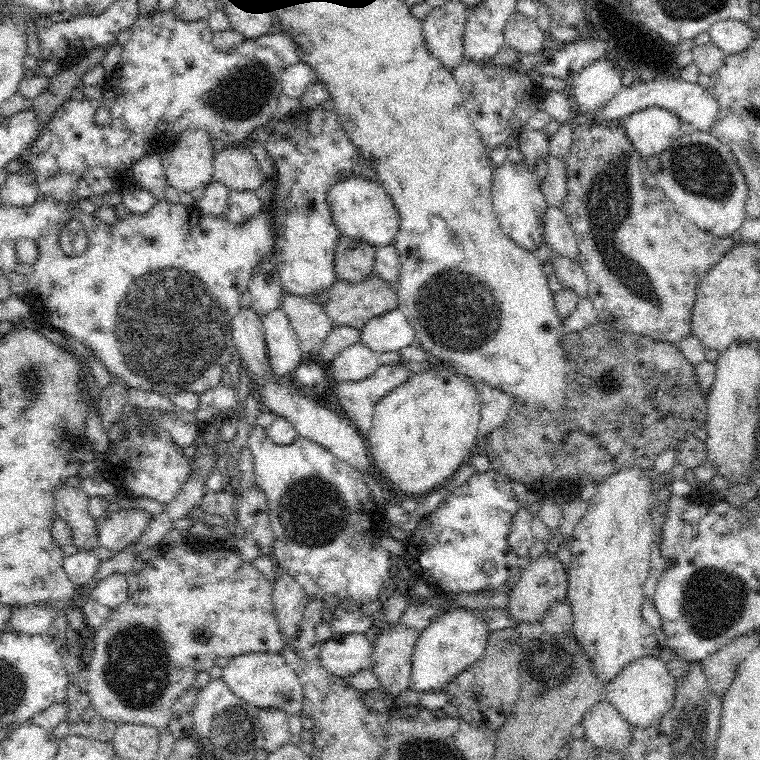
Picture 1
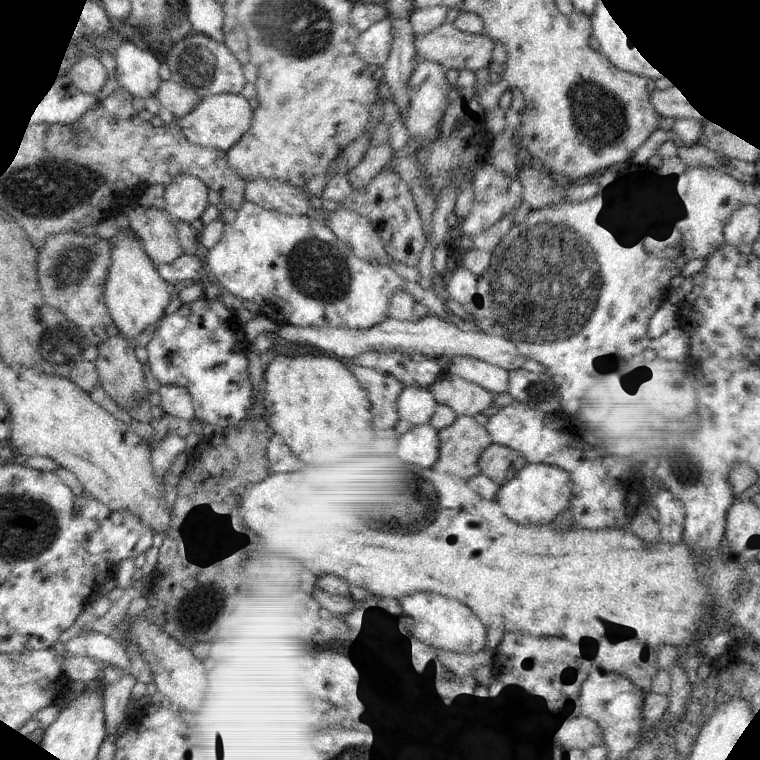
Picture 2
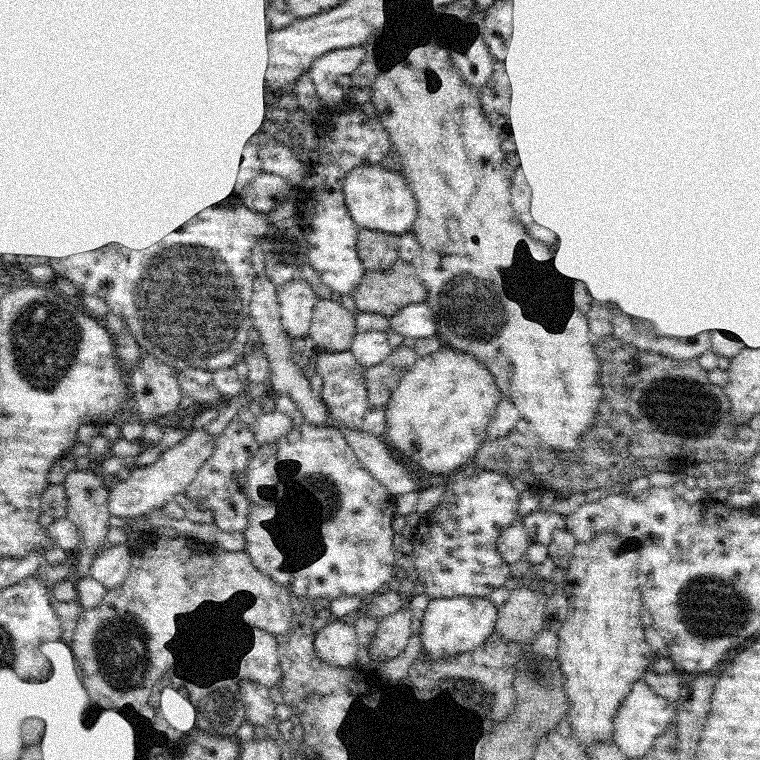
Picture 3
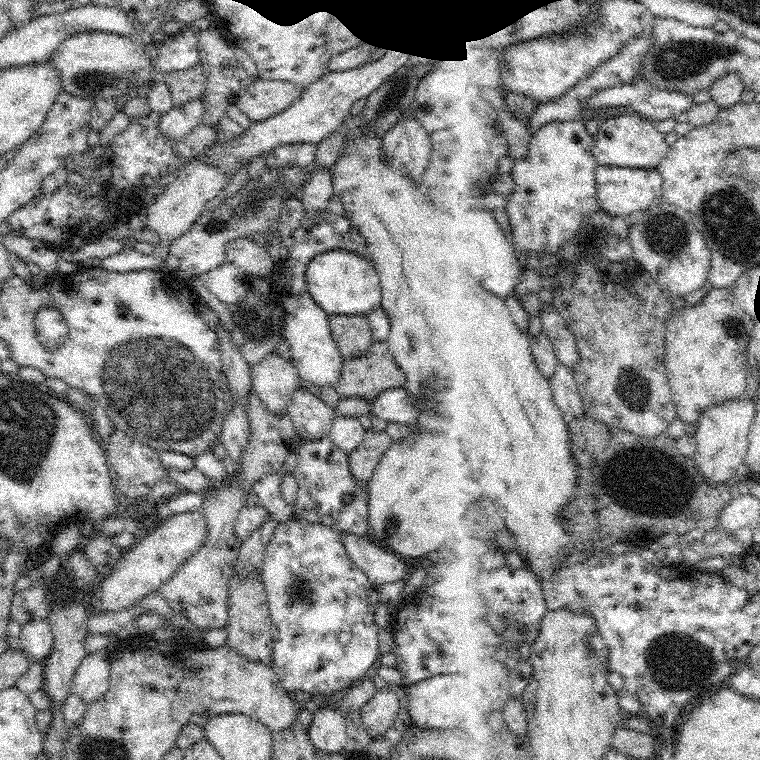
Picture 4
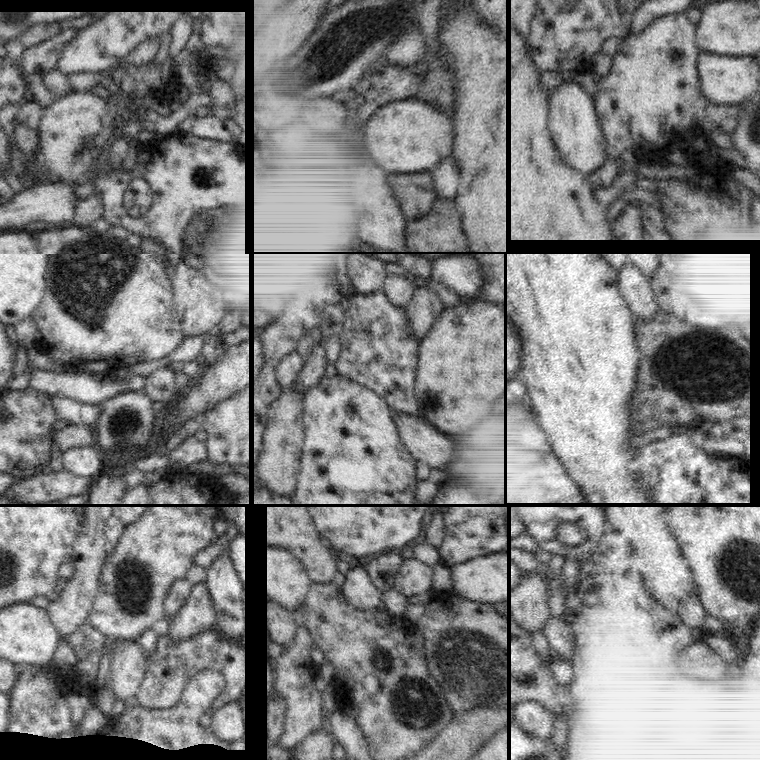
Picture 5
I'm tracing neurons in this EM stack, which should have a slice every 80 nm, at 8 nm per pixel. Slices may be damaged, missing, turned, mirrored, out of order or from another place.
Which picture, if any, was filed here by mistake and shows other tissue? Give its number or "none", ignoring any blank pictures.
none

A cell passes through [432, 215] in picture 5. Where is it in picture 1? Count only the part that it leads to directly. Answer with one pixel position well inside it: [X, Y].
[350, 303]

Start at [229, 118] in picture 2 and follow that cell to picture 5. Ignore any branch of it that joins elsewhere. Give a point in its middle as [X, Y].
[283, 577]

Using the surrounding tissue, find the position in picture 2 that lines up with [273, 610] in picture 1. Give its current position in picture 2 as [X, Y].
[263, 172]

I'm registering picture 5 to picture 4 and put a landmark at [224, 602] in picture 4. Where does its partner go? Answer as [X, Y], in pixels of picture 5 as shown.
[261, 439]

